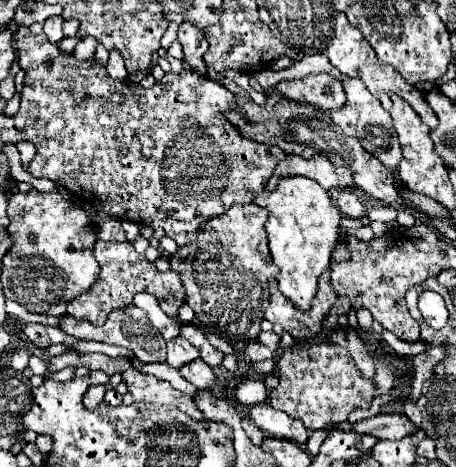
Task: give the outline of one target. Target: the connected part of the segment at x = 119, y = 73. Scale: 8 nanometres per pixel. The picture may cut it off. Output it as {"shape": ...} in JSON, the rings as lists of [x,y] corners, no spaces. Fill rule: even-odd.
{"shape":[[[109,52],[109,76],[113,80],[125,80],[127,78],[127,70],[125,70],[125,64],[121,60],[121,56],[117,56],[115,52]]]}

